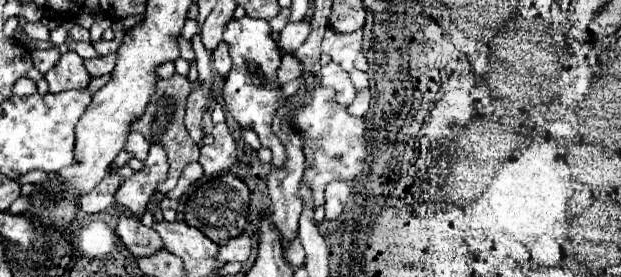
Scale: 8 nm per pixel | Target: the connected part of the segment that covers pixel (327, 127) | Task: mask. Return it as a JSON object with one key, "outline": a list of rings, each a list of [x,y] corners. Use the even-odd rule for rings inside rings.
{"outline":[[[317,86],[313,102],[293,112],[293,122],[305,134],[305,156],[309,164],[305,170],[305,184],[313,190],[315,206],[323,204],[323,192],[331,180],[353,180],[359,176],[365,158],[365,120],[347,114],[341,104],[329,102],[333,94],[333,90]]]}

